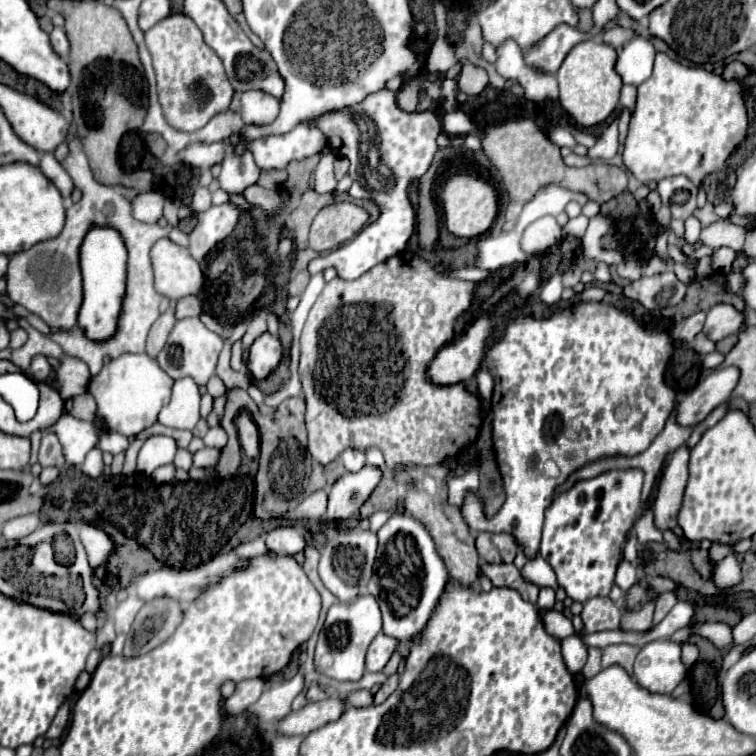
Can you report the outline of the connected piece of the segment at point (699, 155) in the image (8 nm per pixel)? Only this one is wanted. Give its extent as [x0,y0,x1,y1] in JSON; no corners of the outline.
[624,53,748,185]

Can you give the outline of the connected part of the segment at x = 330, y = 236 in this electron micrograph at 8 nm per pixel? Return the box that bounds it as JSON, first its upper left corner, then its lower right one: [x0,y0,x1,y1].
[310,203,368,253]

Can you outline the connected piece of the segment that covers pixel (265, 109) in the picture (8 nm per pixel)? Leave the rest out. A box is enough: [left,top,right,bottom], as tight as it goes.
[240,91,280,125]

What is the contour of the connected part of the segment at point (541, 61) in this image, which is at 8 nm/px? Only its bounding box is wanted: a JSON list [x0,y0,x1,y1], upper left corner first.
[524,25,592,73]

